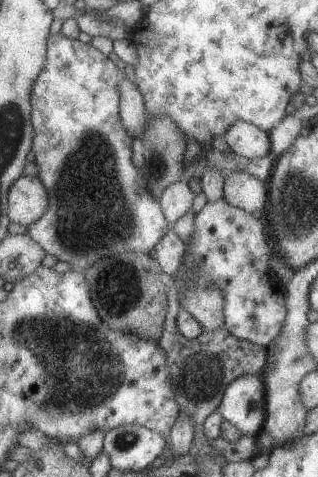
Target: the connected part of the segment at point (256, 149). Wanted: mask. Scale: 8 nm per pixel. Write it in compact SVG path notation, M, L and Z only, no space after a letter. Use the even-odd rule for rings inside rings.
M240 119L234 121L224 131L223 139L233 154L246 157L246 159L251 160L269 155L270 140L268 132L258 129L252 123L246 123L246 121L240 121Z

